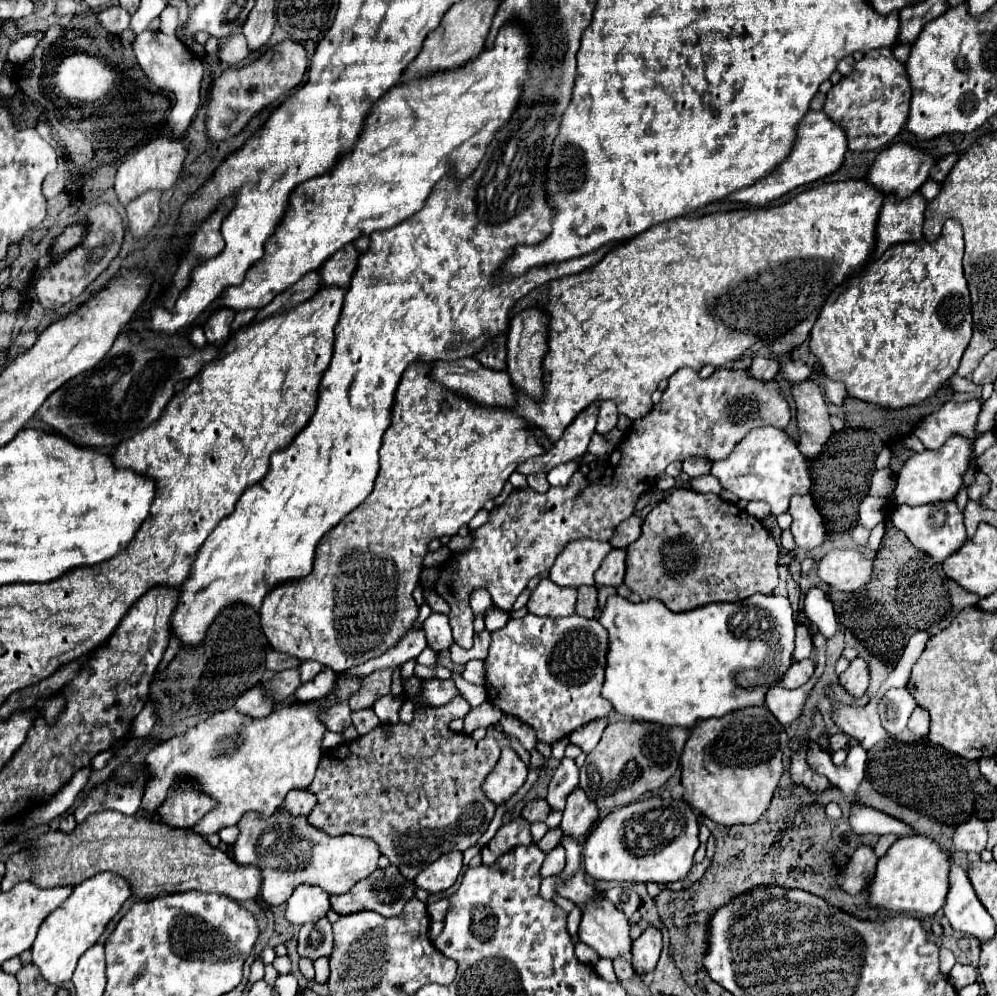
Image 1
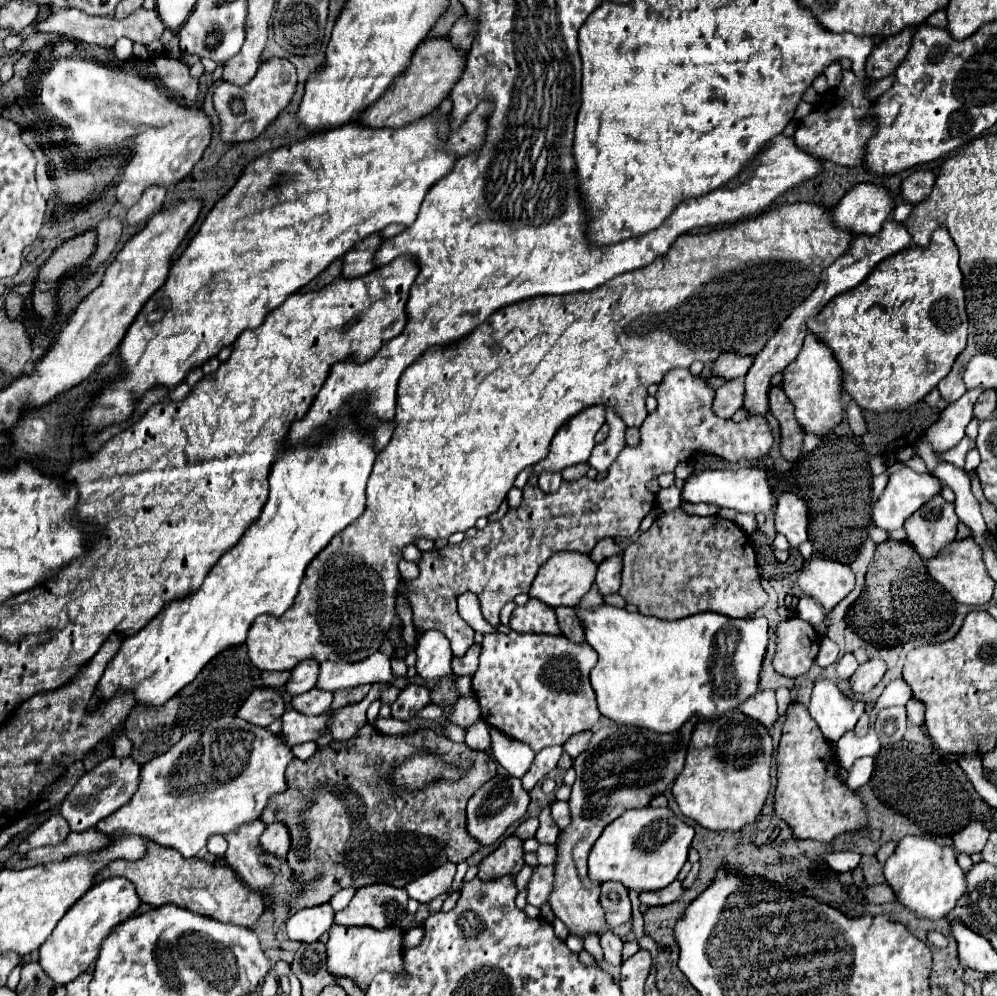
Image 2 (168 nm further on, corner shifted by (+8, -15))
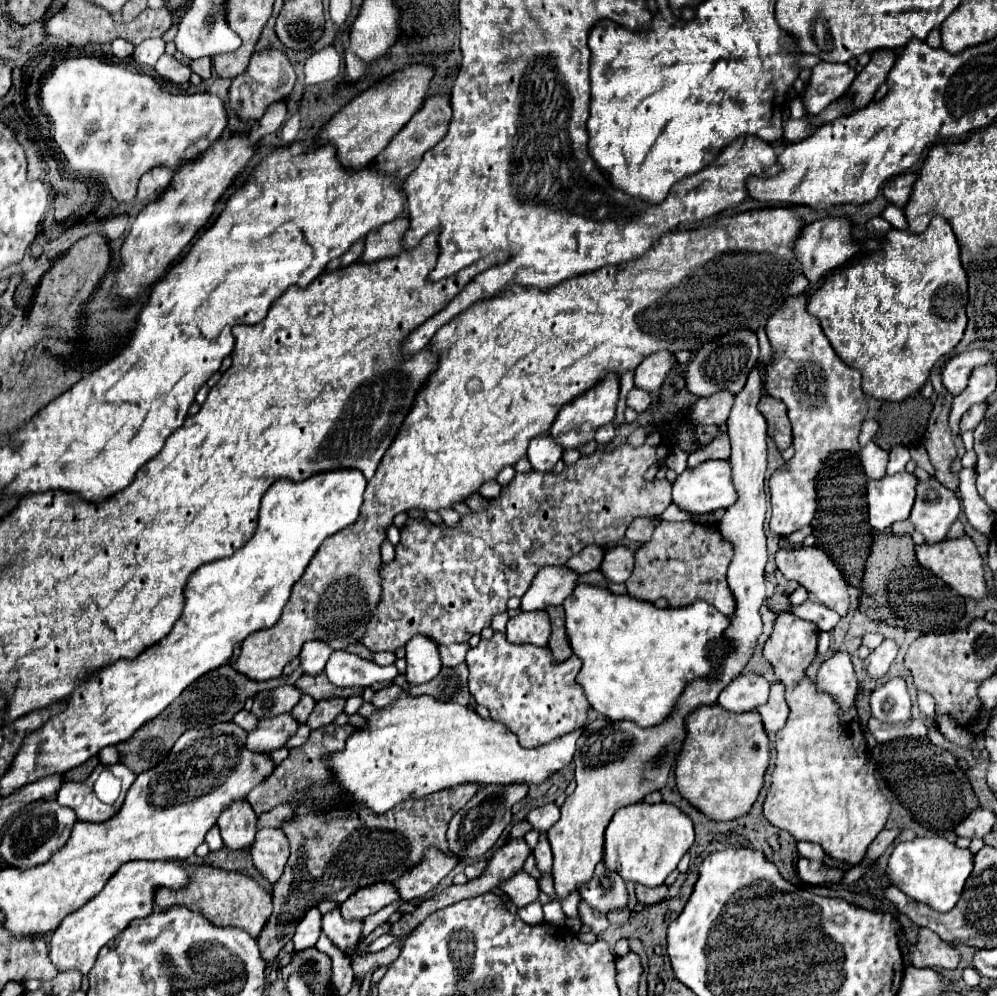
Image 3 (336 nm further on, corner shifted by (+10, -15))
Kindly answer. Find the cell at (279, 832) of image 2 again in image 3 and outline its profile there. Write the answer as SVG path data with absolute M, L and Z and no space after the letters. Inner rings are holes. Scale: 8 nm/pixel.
M262 828L256 834L250 854L252 854L254 866L262 872L264 878L268 878L274 884L282 876L284 864L290 856L288 840L284 832L280 832L278 828Z

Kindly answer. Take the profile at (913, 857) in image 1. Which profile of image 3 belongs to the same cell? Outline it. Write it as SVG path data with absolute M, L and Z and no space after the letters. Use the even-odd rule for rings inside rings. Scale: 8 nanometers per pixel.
M940 836L914 838L910 842L898 844L890 854L886 868L890 884L896 884L896 888L906 892L908 896L938 912L948 912L956 906L970 872L972 872L970 850L962 850Z

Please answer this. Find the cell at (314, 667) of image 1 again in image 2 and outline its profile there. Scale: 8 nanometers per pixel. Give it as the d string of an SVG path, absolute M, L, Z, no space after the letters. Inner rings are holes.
M374 654L358 664L344 664L344 662L322 662L318 688L324 690L340 690L340 688L354 688L362 684L392 684L398 676L390 668L390 658L384 654Z

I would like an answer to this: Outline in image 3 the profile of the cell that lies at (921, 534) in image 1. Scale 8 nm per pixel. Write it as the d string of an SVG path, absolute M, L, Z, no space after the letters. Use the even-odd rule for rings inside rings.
M936 478L918 484L910 522L914 524L916 532L924 536L926 544L942 542L958 514L960 500L952 490L944 488L940 482L936 482Z

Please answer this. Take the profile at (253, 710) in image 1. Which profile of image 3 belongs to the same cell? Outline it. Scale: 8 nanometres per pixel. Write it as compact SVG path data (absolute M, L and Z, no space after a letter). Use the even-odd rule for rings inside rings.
M280 686L274 690L266 690L266 692L258 692L254 696L254 706L252 706L252 714L258 720L266 720L272 716L280 716L284 712L290 712L296 702L300 700L300 692L294 686Z

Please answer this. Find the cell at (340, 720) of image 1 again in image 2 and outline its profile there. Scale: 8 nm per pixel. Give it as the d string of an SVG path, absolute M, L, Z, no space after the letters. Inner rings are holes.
M286 710L282 714L280 736L290 746L316 740L320 734L326 734L326 720L328 720L328 712L320 716L304 716L296 710Z

